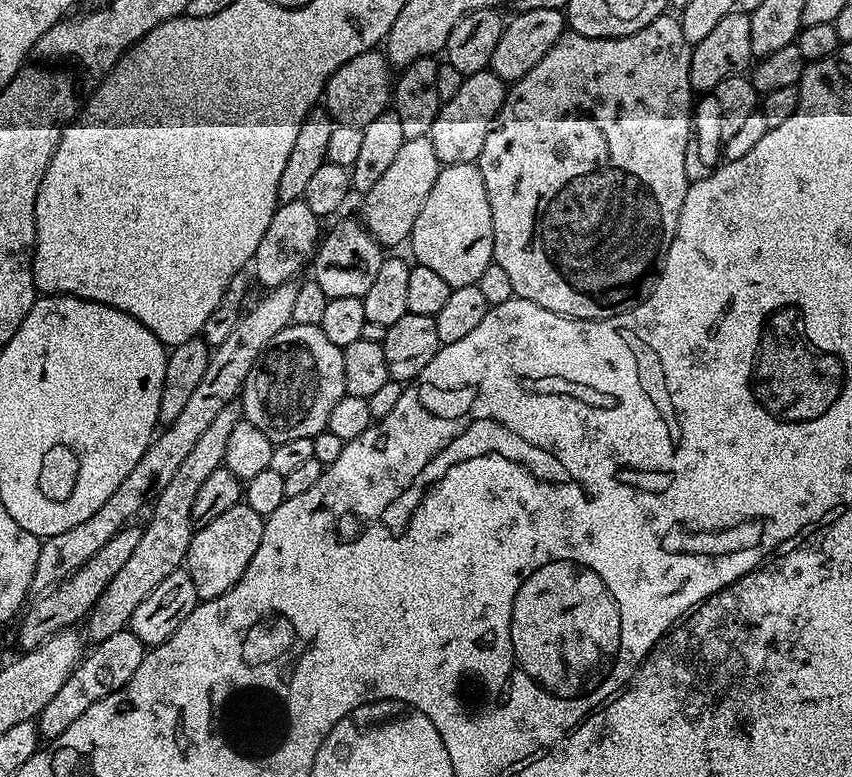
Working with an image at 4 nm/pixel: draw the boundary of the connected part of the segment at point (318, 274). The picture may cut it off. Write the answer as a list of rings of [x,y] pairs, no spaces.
[[[359,219],[339,220],[329,232],[327,229],[323,233],[320,243],[316,245],[316,254],[310,261],[310,279],[318,284],[329,300],[362,298],[382,267],[386,252]]]

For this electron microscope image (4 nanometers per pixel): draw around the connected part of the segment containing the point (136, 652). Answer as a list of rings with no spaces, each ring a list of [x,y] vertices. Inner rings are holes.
[[[125,630],[118,634],[106,638],[101,644],[95,645],[76,665],[76,669],[62,682],[58,694],[46,702],[46,706],[41,710],[38,717],[38,727],[40,735],[45,741],[57,740],[81,714],[86,714],[94,702],[102,702],[106,694],[114,694],[114,690],[122,690],[130,678],[134,678],[134,670],[142,666],[146,646],[134,635],[131,630]],[[93,651],[93,652],[92,652]],[[92,652],[92,653],[91,653]]]

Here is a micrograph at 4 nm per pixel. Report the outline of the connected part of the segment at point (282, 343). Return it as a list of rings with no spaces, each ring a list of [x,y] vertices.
[[[291,323],[288,327],[270,338],[270,346],[262,350],[258,362],[250,370],[244,383],[244,391],[238,399],[244,408],[244,419],[258,426],[266,438],[275,443],[290,442],[290,438],[312,438],[328,427],[330,410],[345,396],[343,348],[334,346],[326,334],[322,334],[319,324],[300,325]]]

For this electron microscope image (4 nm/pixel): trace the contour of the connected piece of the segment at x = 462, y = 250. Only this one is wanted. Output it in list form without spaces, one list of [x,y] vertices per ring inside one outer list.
[[[475,163],[445,164],[440,169],[434,187],[422,205],[422,210],[414,222],[414,230],[410,237],[410,245],[415,263],[430,266],[452,289],[458,286],[476,284],[482,278],[482,270],[494,261],[494,222],[490,218],[490,202],[486,198],[486,186],[482,182],[482,174]]]

